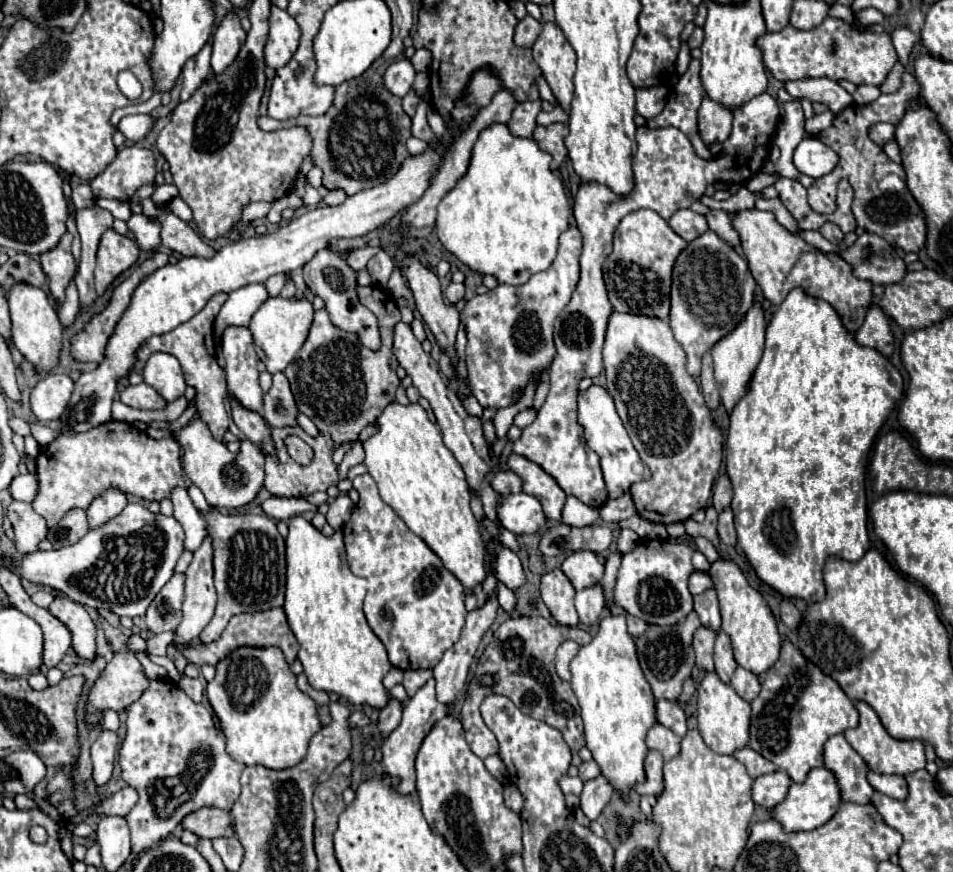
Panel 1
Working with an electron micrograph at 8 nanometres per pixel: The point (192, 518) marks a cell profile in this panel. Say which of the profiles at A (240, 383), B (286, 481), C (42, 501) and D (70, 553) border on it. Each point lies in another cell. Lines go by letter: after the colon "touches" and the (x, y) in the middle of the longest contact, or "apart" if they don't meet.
A: apart
B: apart
C: touches (174, 487)
D: touches (183, 529)

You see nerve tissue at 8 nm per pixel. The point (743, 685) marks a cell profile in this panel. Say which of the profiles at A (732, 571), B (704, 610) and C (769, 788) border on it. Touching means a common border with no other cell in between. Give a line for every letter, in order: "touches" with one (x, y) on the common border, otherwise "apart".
A: touches (749, 670)
B: apart
C: apart

